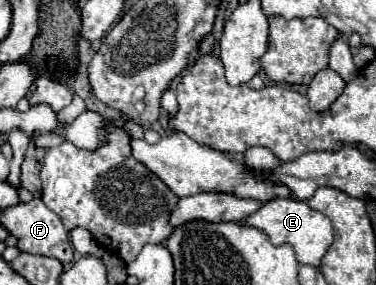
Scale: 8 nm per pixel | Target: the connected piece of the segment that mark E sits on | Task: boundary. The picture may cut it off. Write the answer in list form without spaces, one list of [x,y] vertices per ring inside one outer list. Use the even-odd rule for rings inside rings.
[[[273,199],[273,201],[267,201],[255,213],[245,217],[243,225],[255,227],[255,229],[267,233],[269,241],[273,245],[277,245],[277,247],[289,243],[295,249],[297,261],[305,263],[305,265],[311,265],[311,267],[319,265],[319,261],[325,255],[329,243],[333,243],[333,227],[331,227],[329,219],[325,219],[325,215],[321,215],[319,211],[309,209],[309,205],[305,201],[297,201],[297,199]]]

